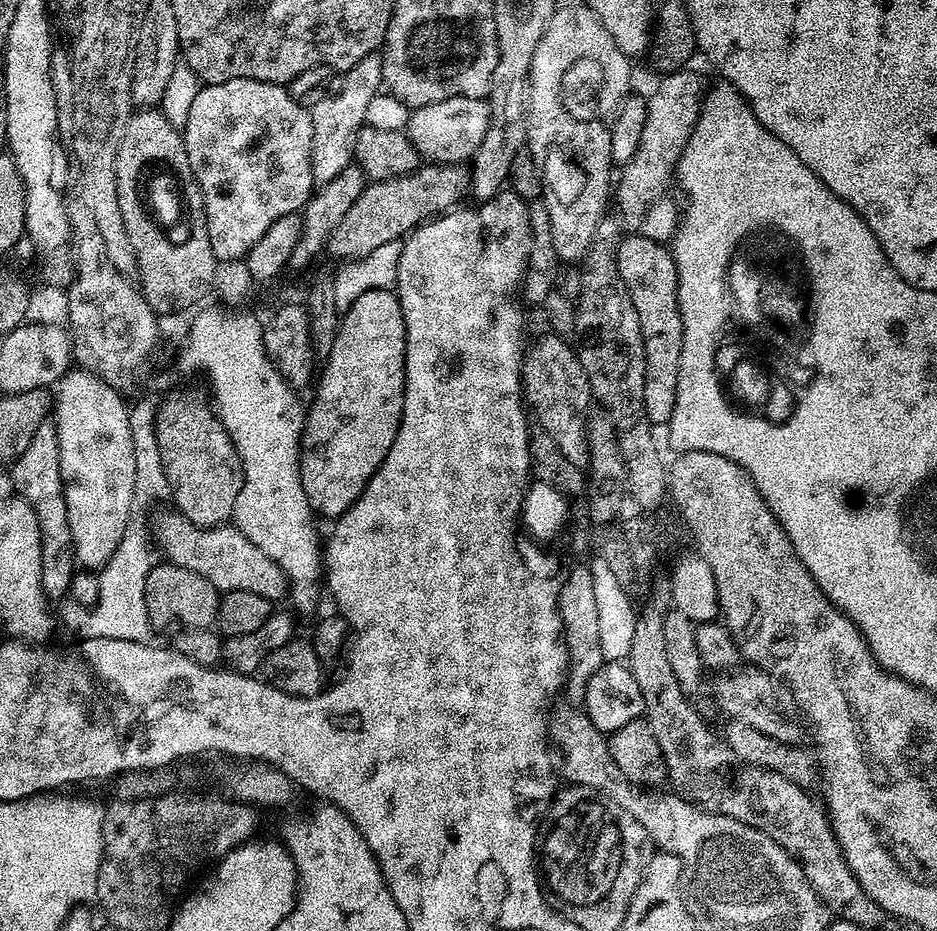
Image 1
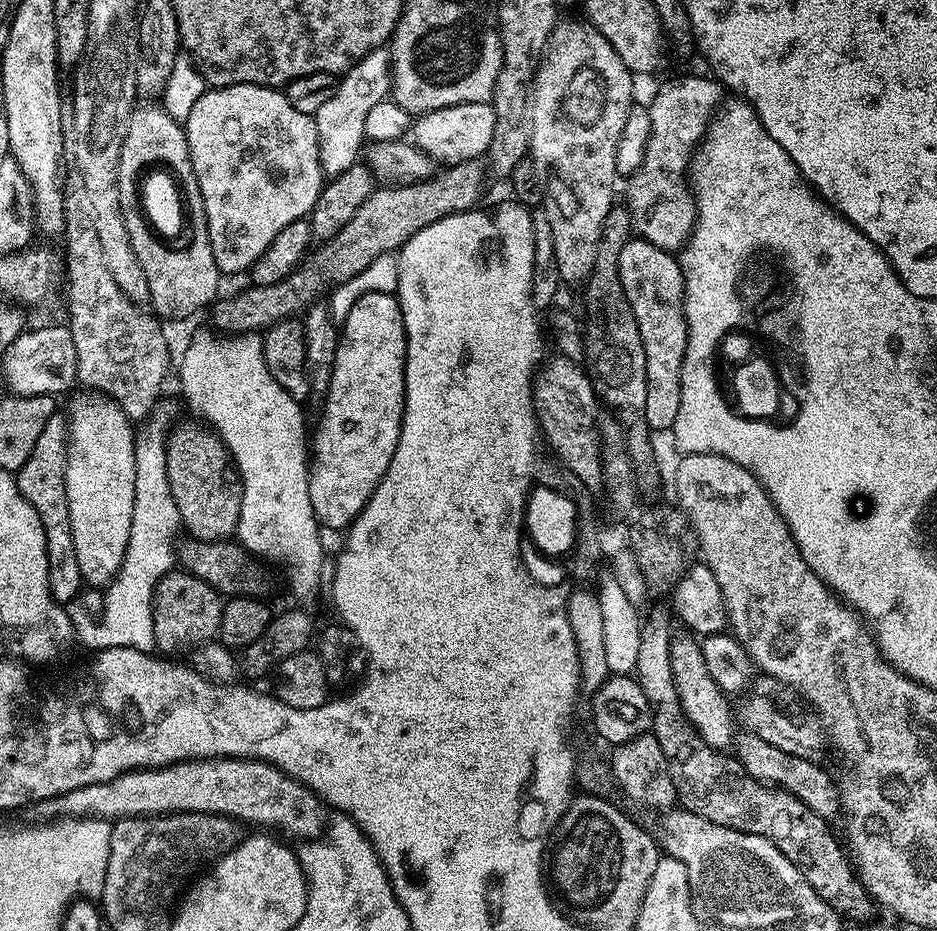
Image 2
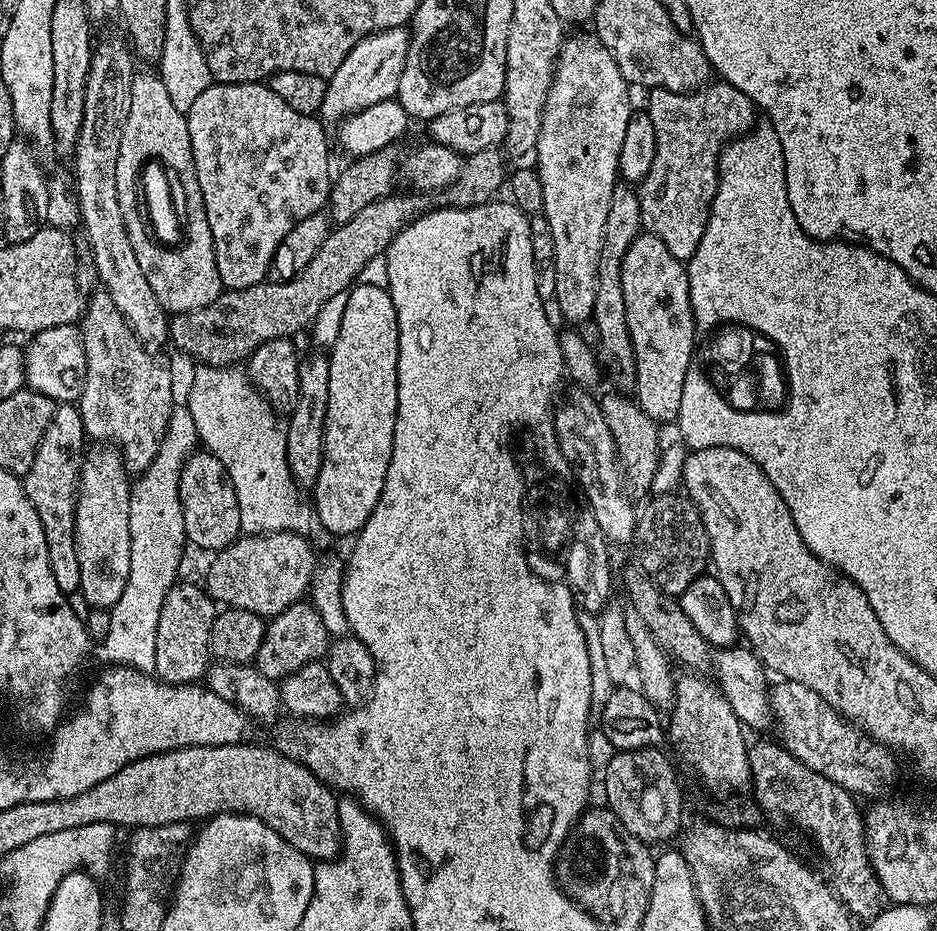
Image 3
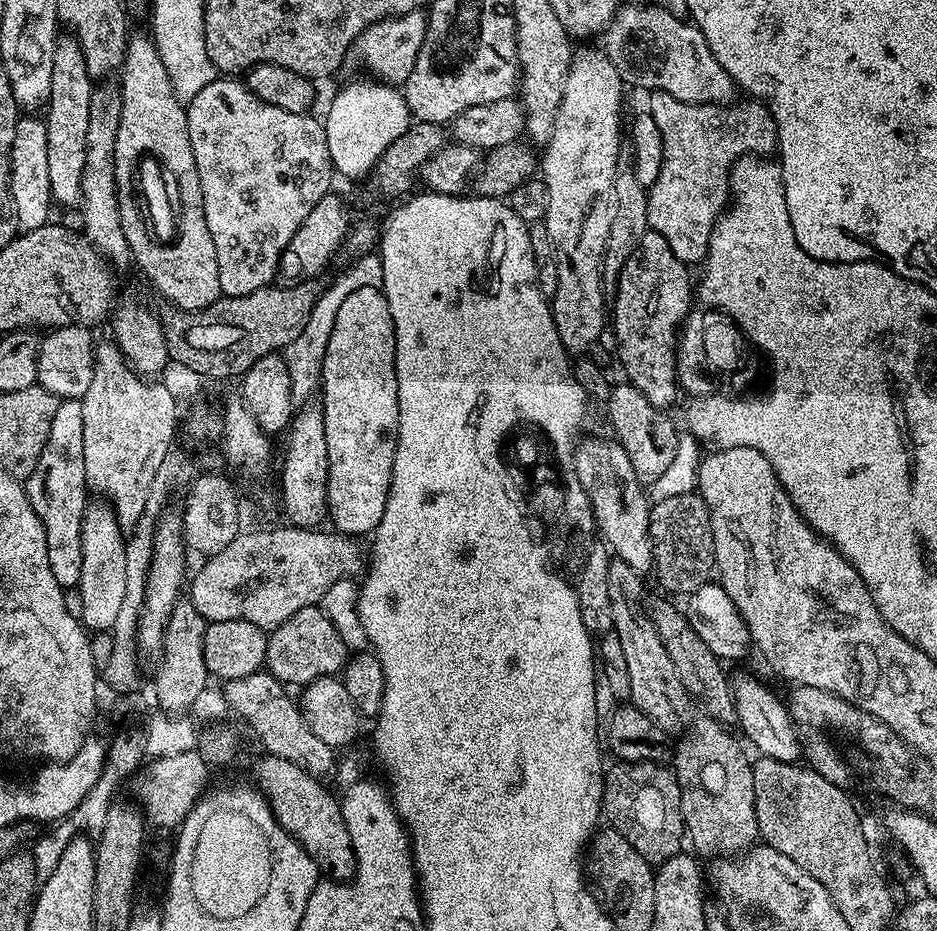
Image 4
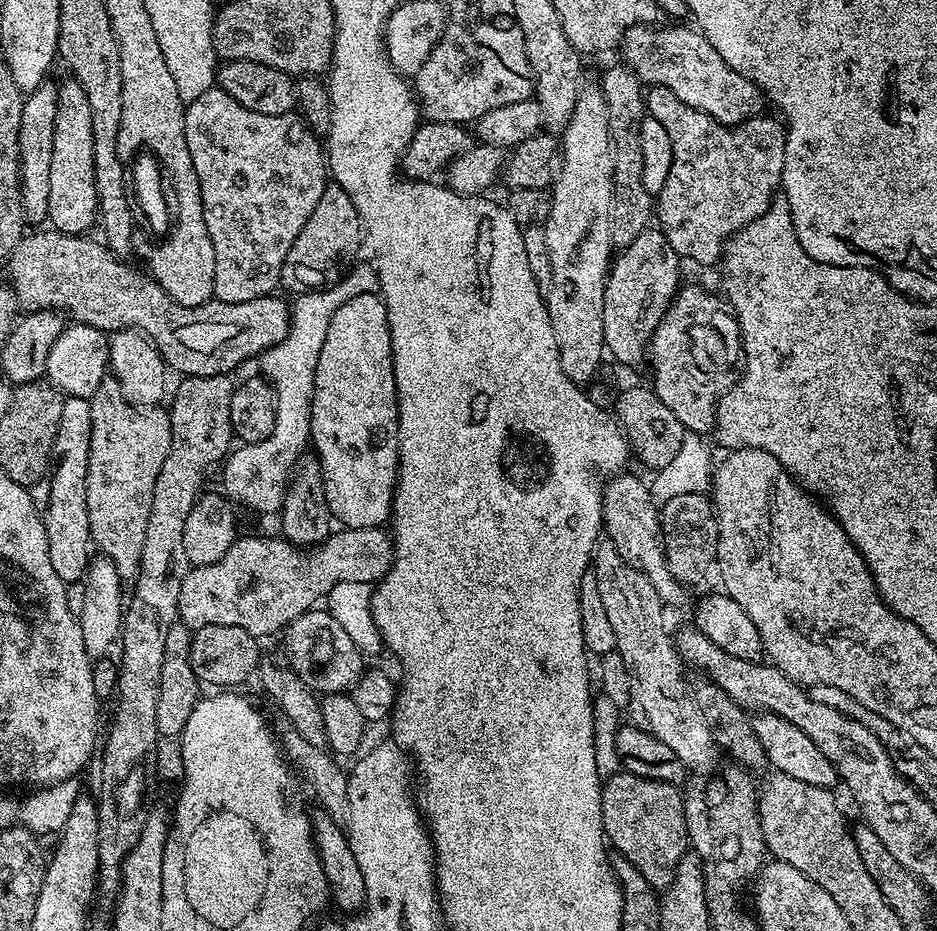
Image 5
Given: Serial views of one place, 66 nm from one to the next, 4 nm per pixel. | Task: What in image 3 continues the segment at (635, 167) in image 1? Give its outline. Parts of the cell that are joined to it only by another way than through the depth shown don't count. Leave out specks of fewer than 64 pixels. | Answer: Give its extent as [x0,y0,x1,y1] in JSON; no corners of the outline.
[636,82,758,262]

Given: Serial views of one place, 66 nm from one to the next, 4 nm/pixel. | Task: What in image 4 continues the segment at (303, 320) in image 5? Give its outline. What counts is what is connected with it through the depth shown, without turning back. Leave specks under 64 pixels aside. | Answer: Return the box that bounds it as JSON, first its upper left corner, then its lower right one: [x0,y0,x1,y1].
[282,254,384,401]

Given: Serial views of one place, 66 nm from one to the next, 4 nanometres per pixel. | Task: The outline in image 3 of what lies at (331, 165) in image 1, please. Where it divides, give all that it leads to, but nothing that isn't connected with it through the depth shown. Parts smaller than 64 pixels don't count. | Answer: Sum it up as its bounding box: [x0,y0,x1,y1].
[318,27,410,126]

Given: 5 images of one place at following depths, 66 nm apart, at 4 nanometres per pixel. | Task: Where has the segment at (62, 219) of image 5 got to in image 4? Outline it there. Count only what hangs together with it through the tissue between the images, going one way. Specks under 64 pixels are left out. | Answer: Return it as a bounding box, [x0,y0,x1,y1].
[43,34,94,208]

